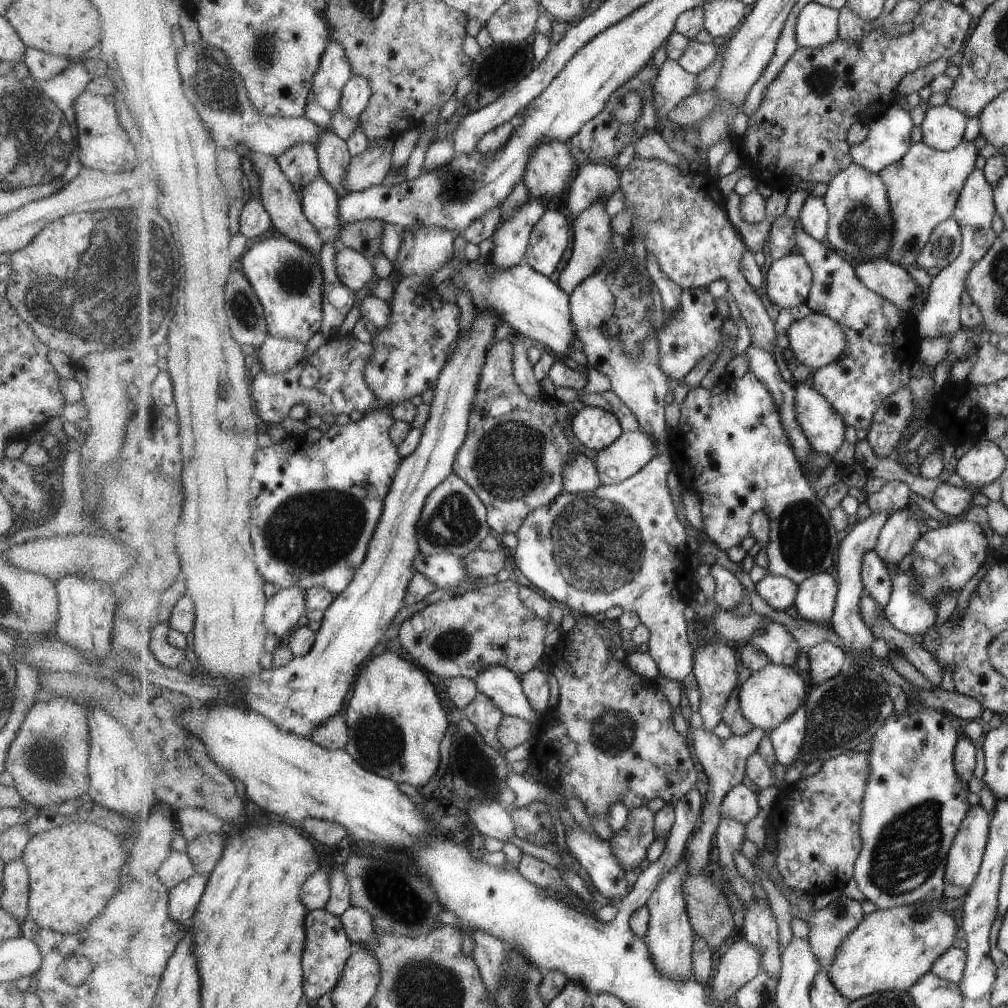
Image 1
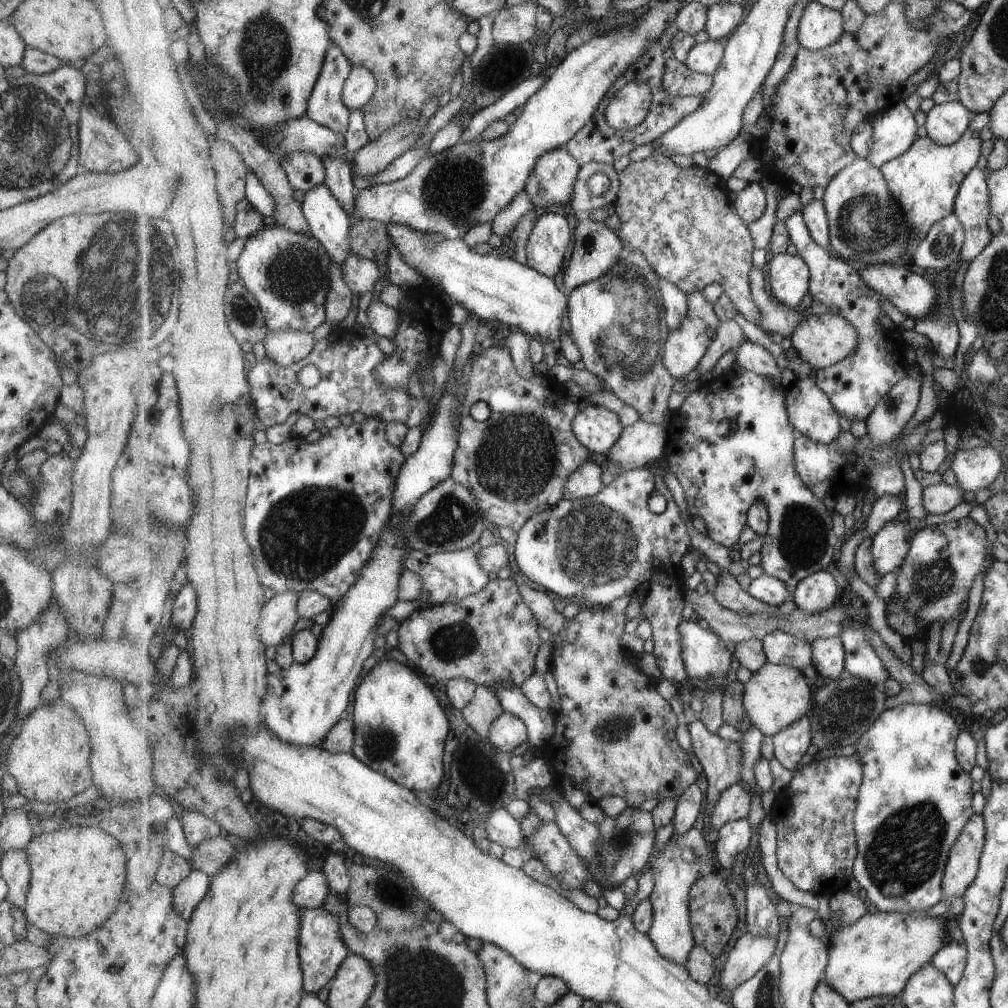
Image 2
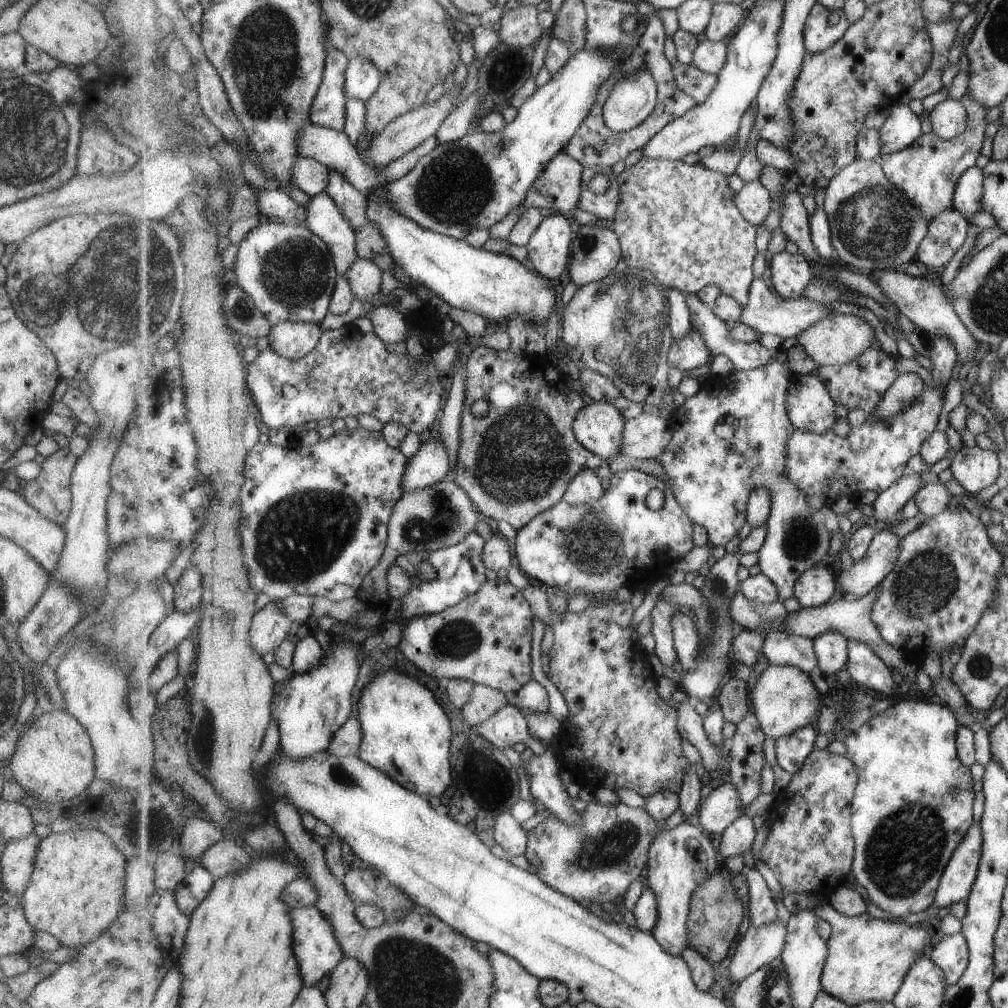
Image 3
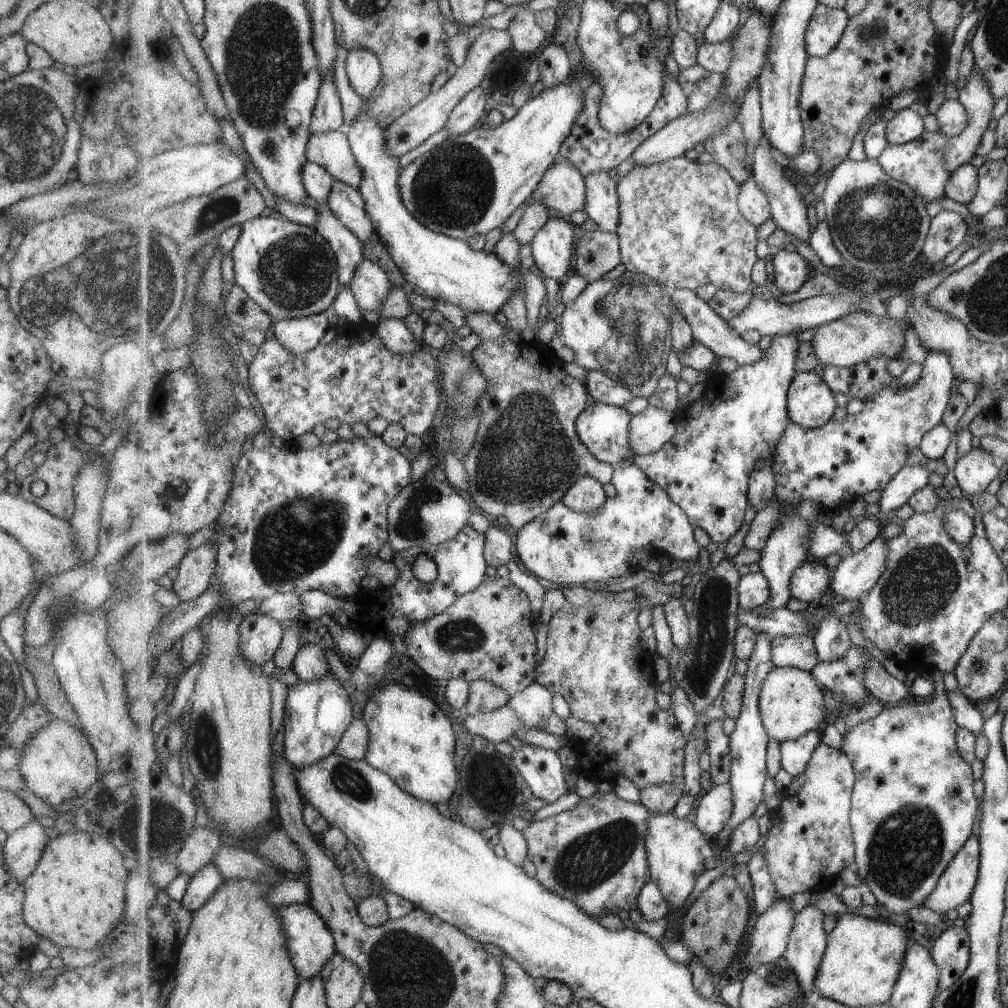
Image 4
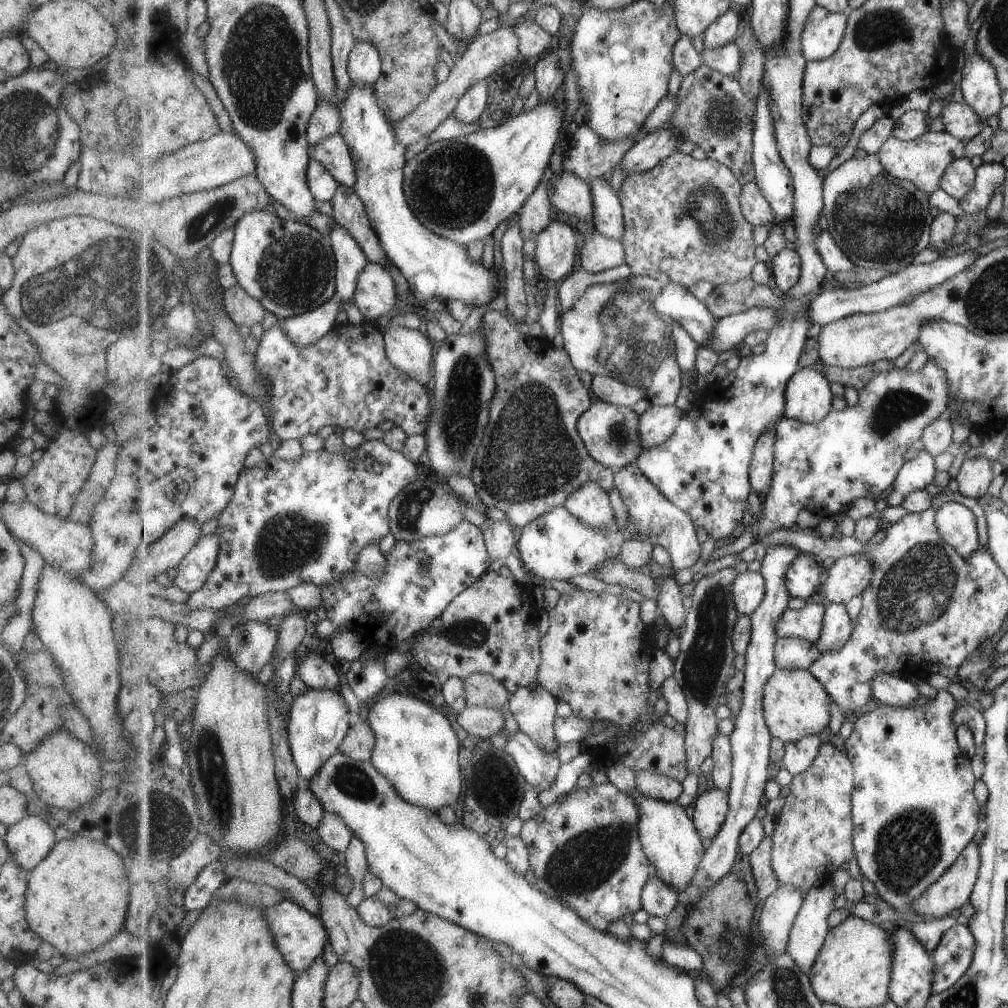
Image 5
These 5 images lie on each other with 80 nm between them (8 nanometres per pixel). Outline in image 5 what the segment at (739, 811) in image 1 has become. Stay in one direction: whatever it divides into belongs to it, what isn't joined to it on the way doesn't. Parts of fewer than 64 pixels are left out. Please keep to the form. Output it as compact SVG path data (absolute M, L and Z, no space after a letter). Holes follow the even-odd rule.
M714 787L701 794L694 804L693 820L706 843L722 830L730 811L730 791Z

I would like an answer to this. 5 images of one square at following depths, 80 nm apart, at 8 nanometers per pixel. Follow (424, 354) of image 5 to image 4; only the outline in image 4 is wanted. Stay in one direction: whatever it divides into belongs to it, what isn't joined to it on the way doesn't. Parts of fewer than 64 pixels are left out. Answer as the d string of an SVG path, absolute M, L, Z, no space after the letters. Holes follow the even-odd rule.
M389 317L379 322L375 328L387 348L395 354L413 354L424 348L424 342L415 340L403 319Z

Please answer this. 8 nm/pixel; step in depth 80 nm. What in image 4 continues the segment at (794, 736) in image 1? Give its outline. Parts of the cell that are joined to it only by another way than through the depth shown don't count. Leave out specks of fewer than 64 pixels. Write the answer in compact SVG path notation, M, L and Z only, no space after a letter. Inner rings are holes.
M821 730L809 731L798 739L782 742L782 768L792 777L806 771L821 743Z

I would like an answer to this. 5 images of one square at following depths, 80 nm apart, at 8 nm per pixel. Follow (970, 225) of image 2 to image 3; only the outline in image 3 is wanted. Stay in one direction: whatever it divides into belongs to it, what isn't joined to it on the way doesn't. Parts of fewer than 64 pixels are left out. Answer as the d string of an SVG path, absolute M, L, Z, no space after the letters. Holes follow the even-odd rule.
M971 167L959 178L952 196L953 209L959 211L965 220L982 210L982 178L978 167Z

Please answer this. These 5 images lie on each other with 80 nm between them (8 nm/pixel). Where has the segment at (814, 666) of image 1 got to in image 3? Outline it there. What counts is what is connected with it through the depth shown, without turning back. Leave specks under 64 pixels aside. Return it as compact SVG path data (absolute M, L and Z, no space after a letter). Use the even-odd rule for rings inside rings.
M835 631L823 633L814 640L822 674L831 677L849 664L849 642L844 634Z

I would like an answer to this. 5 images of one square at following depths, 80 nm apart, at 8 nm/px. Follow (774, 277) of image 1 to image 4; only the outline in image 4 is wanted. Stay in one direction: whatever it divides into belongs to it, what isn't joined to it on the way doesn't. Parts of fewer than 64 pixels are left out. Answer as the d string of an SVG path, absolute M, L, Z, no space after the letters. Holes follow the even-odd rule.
M781 250L772 260L776 286L783 292L799 290L811 276L809 262L797 252Z

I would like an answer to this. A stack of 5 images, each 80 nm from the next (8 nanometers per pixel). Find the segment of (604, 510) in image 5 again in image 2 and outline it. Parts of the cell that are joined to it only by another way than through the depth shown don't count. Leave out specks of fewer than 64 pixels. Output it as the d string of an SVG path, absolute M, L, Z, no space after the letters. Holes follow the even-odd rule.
M593 461L583 463L567 479L564 498L577 500L592 497L601 492L604 487L601 482L603 471L603 466L593 463Z

